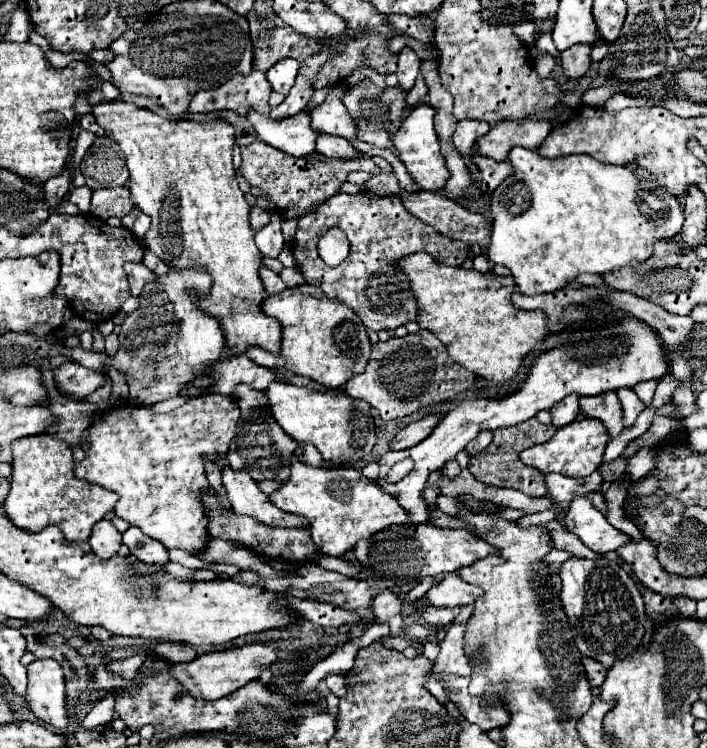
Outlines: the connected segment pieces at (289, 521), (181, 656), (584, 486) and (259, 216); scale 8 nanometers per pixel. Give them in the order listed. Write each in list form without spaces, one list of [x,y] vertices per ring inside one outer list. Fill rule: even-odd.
[[[224,468],[222,482],[228,492],[232,510],[238,516],[254,516],[256,522],[274,528],[308,528],[308,520],[304,520],[302,516],[288,514],[270,504],[268,496],[258,488],[258,484],[250,478],[246,470],[234,472],[232,468]]]
[[[160,642],[156,644],[154,652],[170,662],[192,662],[196,658],[196,650],[190,644],[178,644],[178,642]]]
[[[596,470],[592,476],[588,478],[566,478],[560,474],[546,474],[546,486],[548,486],[548,494],[554,502],[558,504],[566,504],[572,502],[576,496],[590,496],[592,502],[604,510],[604,496],[600,490],[600,472]]]
[[[254,206],[252,212],[250,212],[250,224],[254,230],[260,230],[264,228],[266,224],[270,222],[270,212],[266,208],[260,208],[260,206]]]

